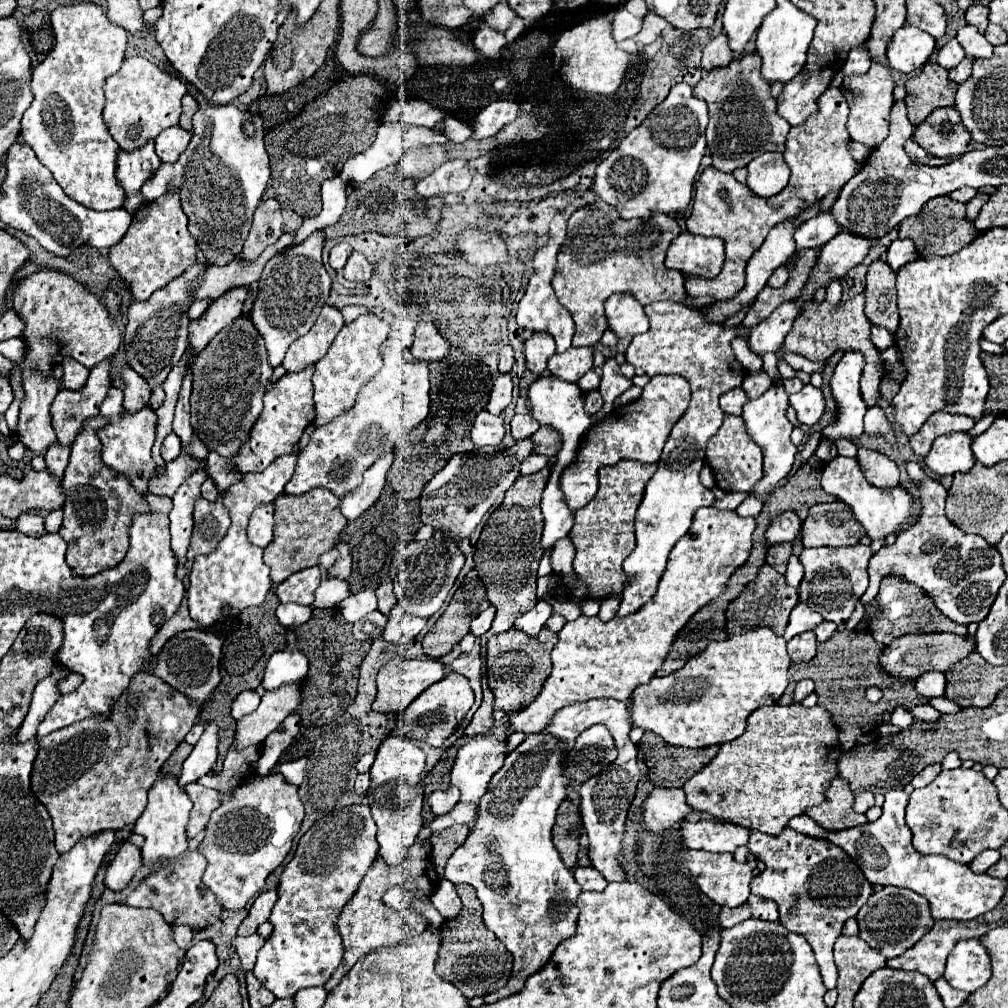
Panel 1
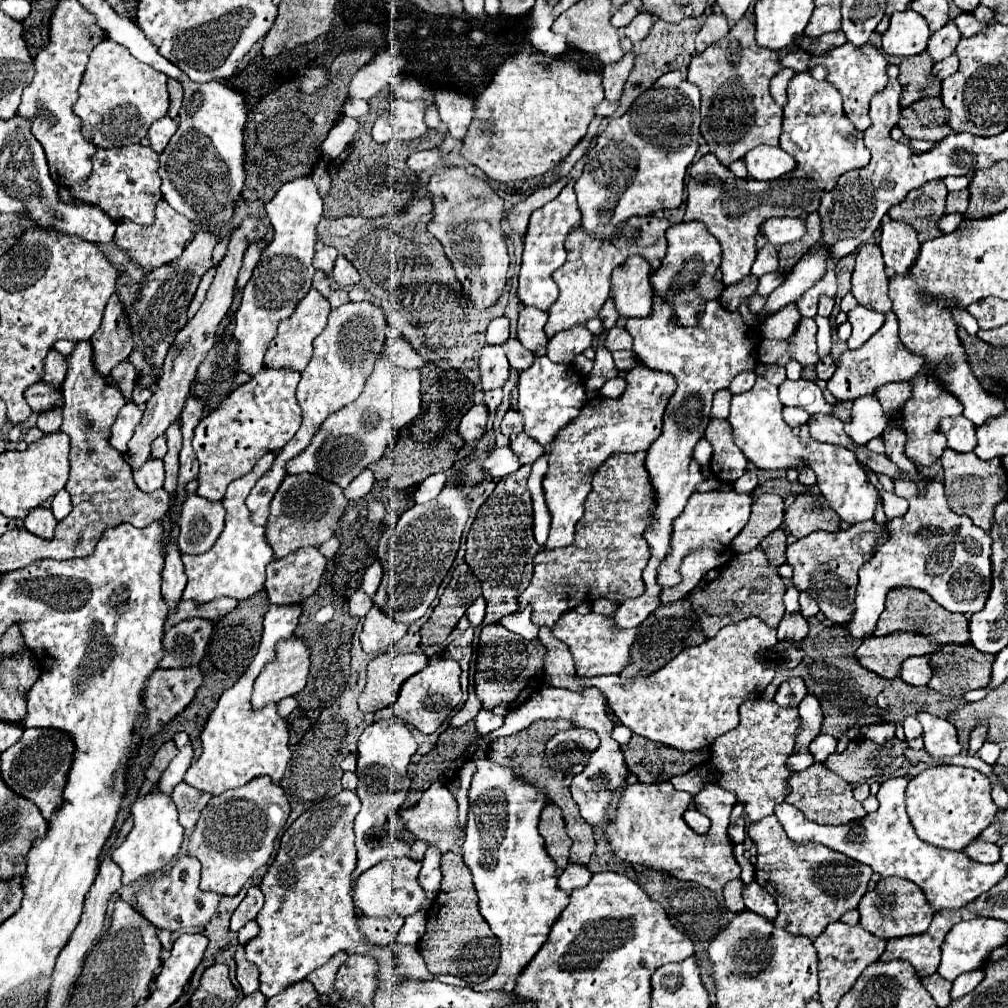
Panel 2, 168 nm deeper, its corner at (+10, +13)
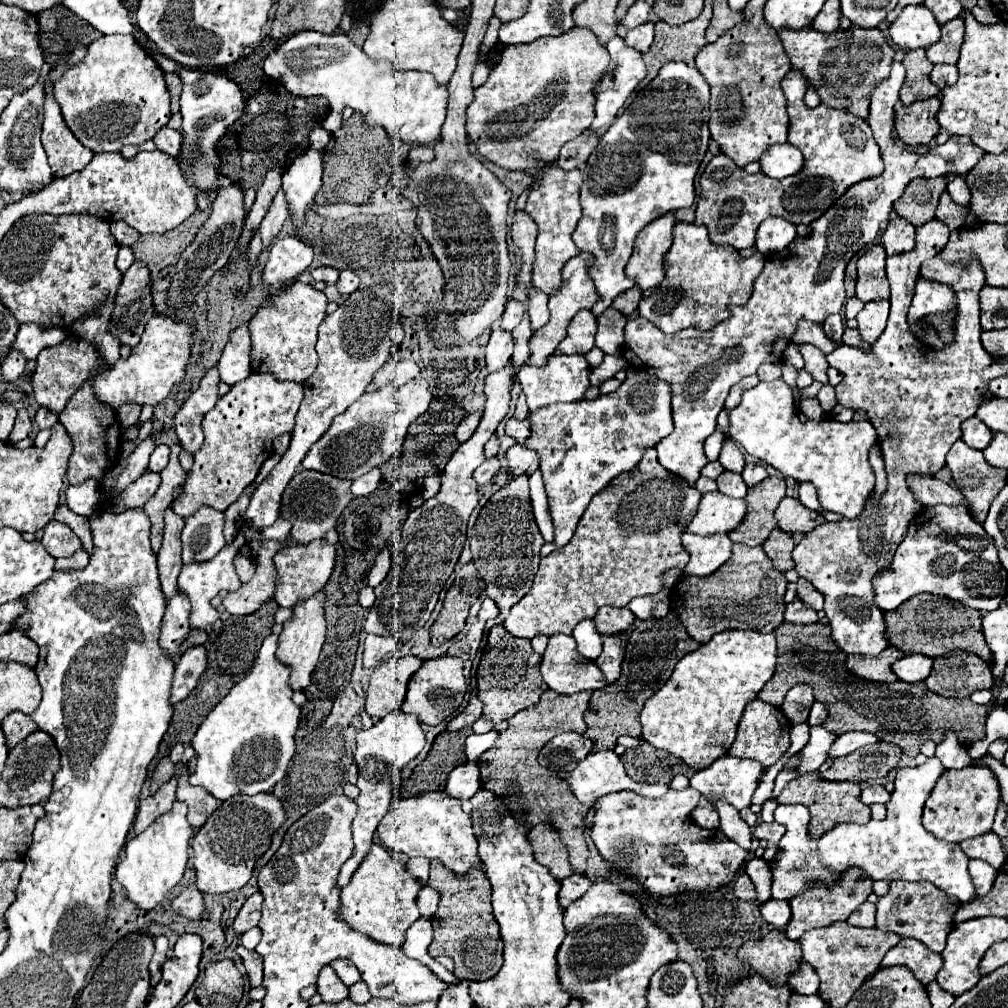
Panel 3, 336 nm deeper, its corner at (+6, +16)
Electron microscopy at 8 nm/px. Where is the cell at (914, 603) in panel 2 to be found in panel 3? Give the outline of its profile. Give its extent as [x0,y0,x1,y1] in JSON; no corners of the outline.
[886,594,992,664]

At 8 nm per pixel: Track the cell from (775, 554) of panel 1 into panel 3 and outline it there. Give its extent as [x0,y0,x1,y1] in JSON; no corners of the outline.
[762,528,794,572]

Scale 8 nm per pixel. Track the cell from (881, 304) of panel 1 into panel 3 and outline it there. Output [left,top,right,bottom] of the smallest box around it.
[856,244,890,302]

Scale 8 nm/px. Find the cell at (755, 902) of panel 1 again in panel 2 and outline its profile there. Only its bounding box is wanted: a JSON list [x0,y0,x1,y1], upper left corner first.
[744,883,778,921]

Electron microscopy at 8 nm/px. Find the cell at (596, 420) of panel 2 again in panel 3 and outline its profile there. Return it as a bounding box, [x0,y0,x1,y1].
[524,370,672,548]

